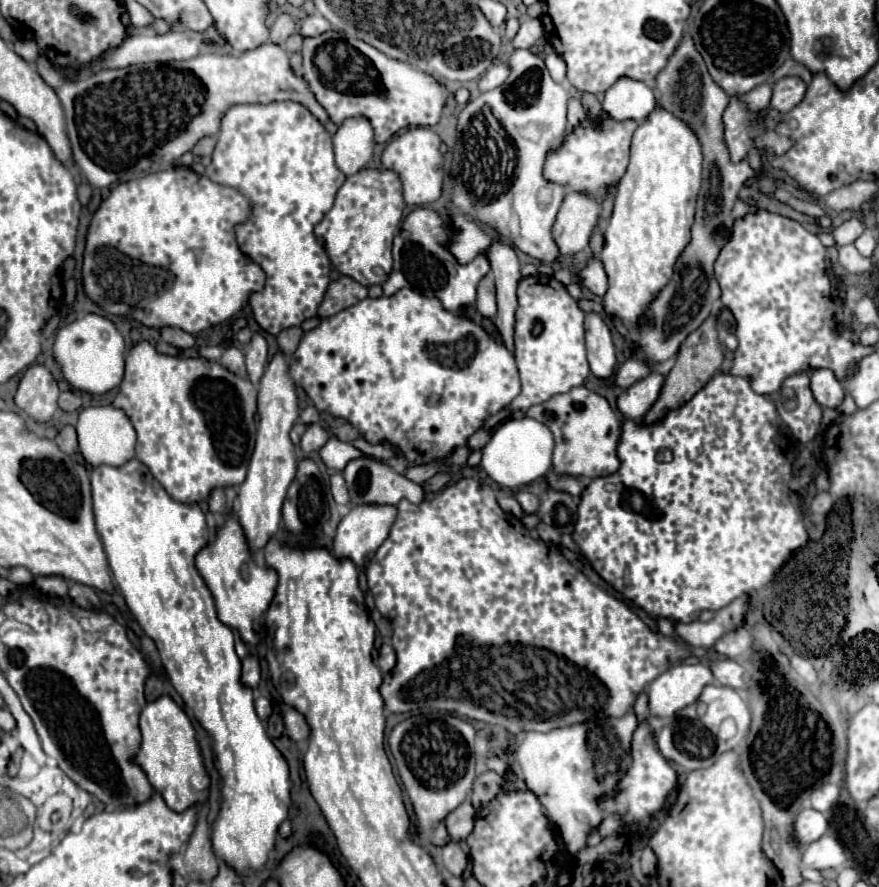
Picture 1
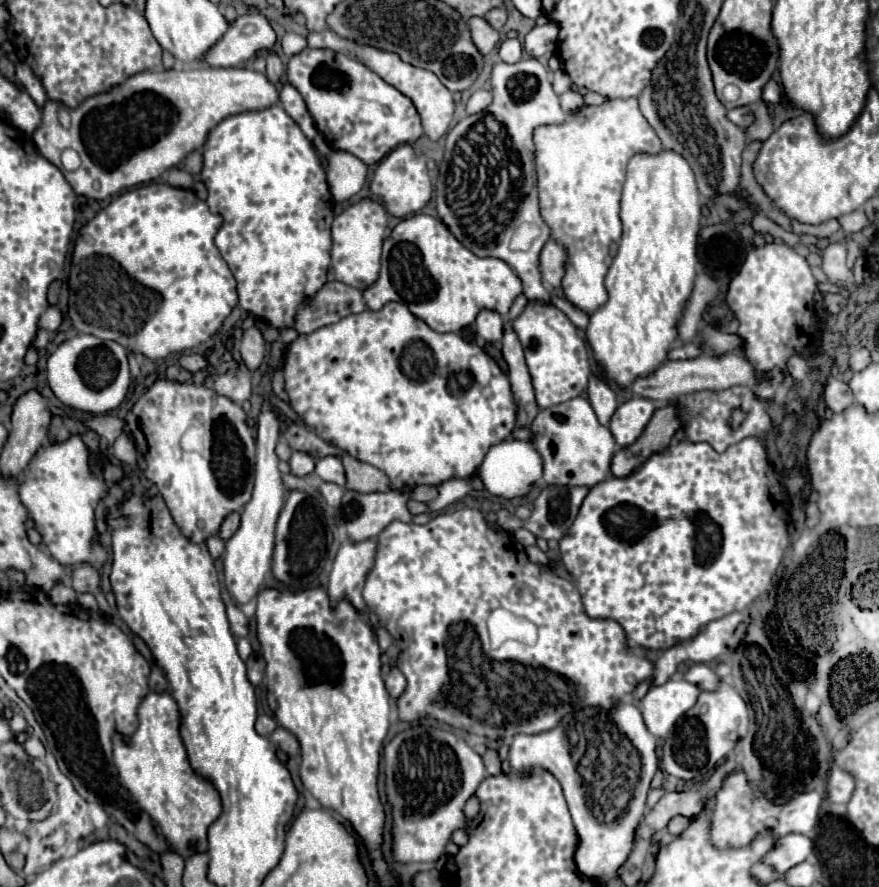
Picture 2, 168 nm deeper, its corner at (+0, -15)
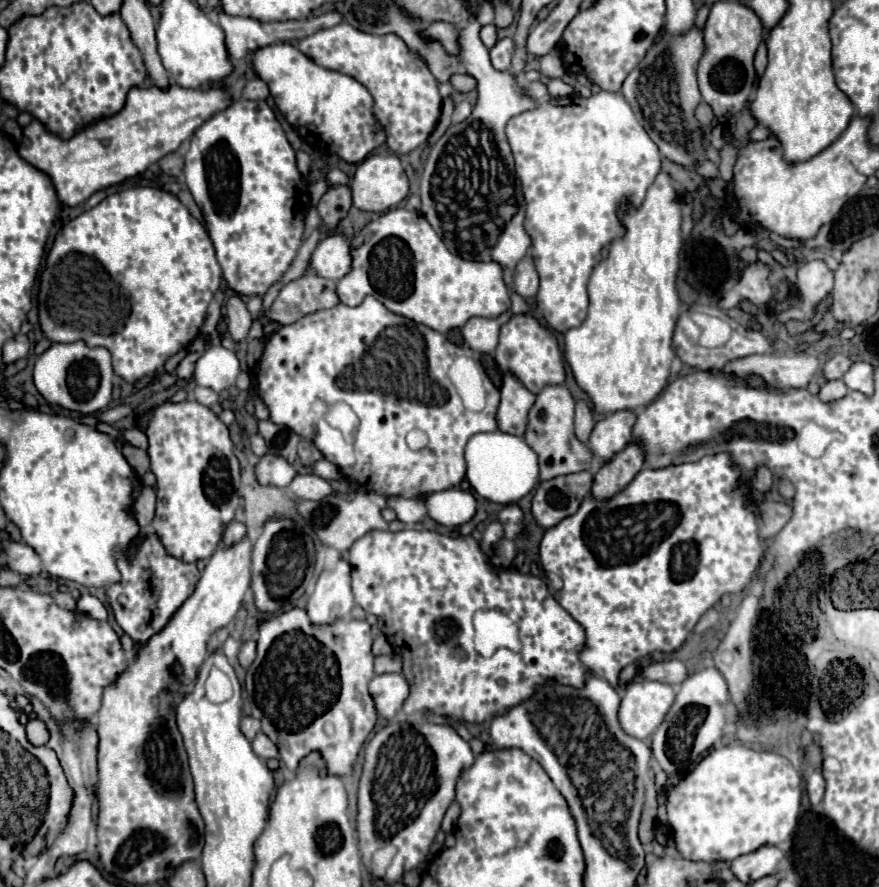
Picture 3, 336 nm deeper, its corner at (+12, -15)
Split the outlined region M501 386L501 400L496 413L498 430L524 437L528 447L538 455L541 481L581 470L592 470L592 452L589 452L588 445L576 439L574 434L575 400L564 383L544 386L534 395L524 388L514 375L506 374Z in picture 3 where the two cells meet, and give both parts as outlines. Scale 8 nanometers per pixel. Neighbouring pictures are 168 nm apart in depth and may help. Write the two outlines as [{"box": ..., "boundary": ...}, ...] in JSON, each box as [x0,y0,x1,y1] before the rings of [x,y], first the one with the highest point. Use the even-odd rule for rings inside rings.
[{"box":[496,375,536,438],"boundary":[[[504,375],[501,386],[501,400],[496,413],[498,430],[522,438],[525,436],[529,410],[536,400],[536,395],[524,388],[514,375]]]},{"box":[524,383,592,480],"boundary":[[[564,383],[547,385],[536,394],[536,400],[529,410],[529,422],[524,436],[528,447],[538,455],[539,479],[551,480],[556,476],[573,474],[581,470],[592,470],[592,452],[588,445],[576,439],[574,434],[575,400]]]}]

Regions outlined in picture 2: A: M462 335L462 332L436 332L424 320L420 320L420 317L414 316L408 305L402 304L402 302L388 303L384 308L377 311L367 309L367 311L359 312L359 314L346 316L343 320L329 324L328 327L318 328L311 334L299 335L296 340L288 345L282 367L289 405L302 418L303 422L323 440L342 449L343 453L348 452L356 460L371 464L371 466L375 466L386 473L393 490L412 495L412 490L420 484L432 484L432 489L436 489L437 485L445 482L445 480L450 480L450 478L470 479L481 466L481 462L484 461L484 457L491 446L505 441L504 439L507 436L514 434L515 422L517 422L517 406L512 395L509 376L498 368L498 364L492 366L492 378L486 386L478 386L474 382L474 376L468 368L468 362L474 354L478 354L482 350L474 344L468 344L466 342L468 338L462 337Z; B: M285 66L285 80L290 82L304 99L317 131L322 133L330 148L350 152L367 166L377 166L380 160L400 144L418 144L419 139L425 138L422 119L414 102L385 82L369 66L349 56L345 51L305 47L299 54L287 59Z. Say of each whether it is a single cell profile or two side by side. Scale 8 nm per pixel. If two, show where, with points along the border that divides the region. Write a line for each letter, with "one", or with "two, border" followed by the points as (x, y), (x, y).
A: one
B: one

